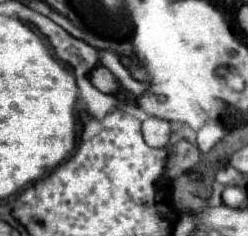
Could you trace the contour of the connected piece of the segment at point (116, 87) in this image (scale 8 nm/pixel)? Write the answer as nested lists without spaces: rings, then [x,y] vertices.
[[[99,64],[99,66],[95,66],[91,72],[89,72],[89,82],[99,90],[99,92],[103,92],[103,94],[111,94],[111,96],[117,96],[119,94],[119,90],[123,88],[121,86],[121,82],[119,82],[119,78],[117,76],[113,76],[113,72],[111,70],[107,70],[103,64]]]

